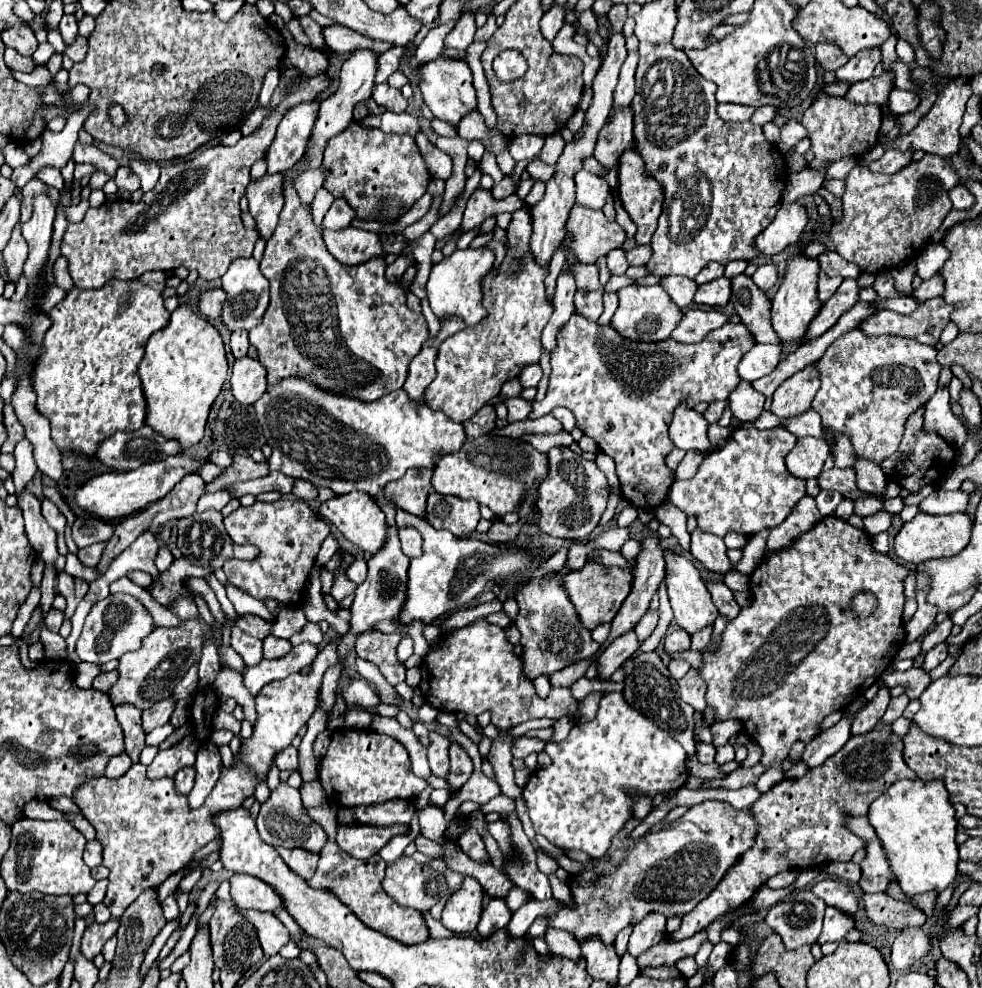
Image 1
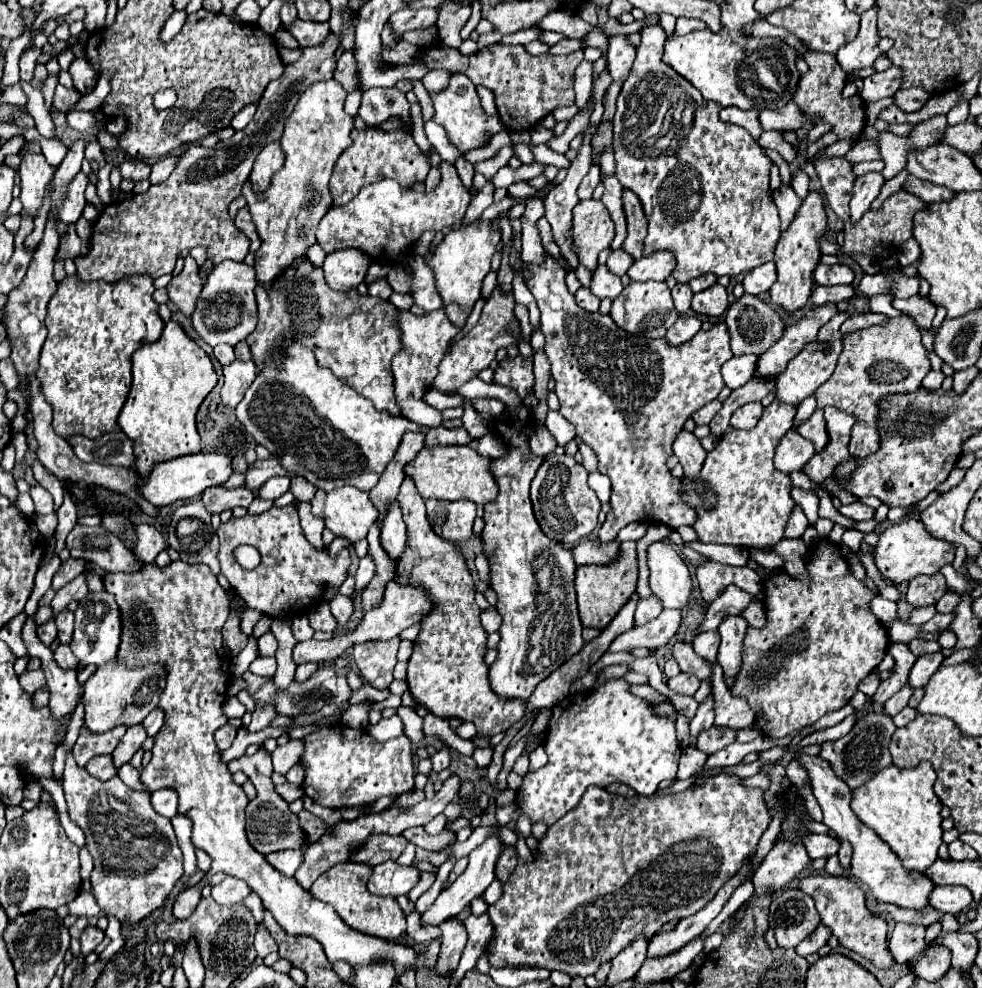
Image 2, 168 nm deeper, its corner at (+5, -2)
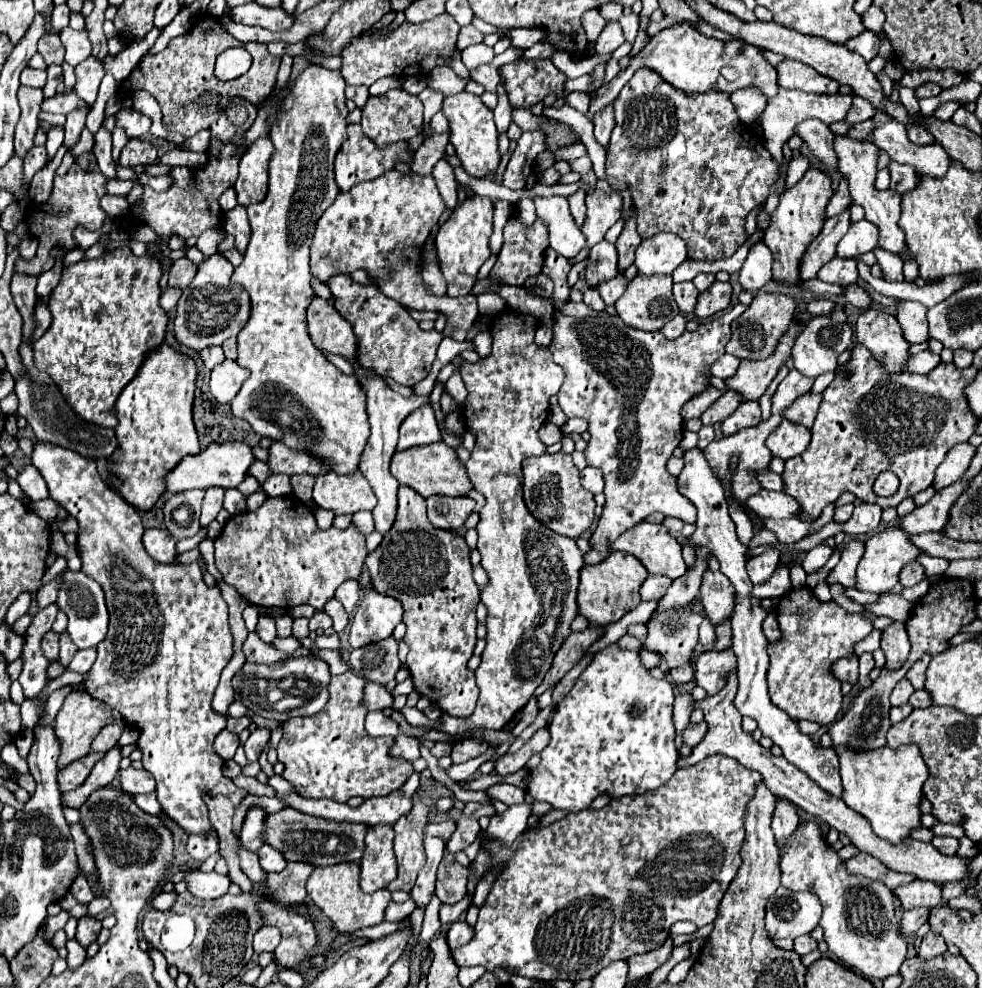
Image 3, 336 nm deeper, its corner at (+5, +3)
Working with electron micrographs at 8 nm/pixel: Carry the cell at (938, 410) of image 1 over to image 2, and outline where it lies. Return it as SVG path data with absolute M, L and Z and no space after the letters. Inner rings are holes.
M931 370L925 378L923 378L923 386L927 388L927 390L937 390L937 386L941 386L941 382L943 382L943 372L941 370Z

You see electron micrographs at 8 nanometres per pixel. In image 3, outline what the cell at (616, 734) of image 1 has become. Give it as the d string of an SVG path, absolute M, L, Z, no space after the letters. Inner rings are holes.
M617 645L599 651L589 667L579 675L573 689L555 705L551 723L547 725L551 741L541 751L541 763L529 771L527 795L535 801L551 803L553 809L579 813L601 793L621 797L647 793L665 785L677 771L679 761L675 749L673 699L671 683L667 679L649 677L635 651L621 651Z

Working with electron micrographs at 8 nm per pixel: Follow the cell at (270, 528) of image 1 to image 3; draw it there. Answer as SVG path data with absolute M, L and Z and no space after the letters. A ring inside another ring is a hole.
M267 497L257 511L233 515L215 539L215 565L223 575L223 581L233 585L241 597L259 607L291 609L309 603L315 609L323 609L343 581L359 577L365 557L365 537L353 525L345 531L335 527L321 531L315 525L313 511L293 497Z

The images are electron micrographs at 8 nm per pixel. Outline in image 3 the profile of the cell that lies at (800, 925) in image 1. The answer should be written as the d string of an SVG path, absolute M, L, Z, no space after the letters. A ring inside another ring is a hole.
M779 887L767 901L765 927L769 937L799 937L811 933L821 919L823 907L815 893L795 893Z

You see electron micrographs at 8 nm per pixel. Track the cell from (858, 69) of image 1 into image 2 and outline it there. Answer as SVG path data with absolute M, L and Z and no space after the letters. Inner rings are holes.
M875 6L867 12L861 14L861 26L859 26L859 36L853 42L843 44L839 52L835 54L839 66L845 72L861 70L873 66L873 62L881 56L879 50L879 34L877 34L877 14Z

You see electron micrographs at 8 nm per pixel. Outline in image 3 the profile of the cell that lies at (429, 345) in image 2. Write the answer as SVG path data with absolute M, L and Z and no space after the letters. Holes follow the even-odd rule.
M337 273L327 281L335 297L335 307L339 313L353 323L355 335L359 339L359 363L361 367L373 369L383 377L391 377L399 385L417 385L423 381L431 365L435 361L435 353L439 343L443 341L443 333L431 329L423 331L417 321L405 311L405 307L397 305L395 300L384 296L374 285L363 286L351 281L351 275Z

